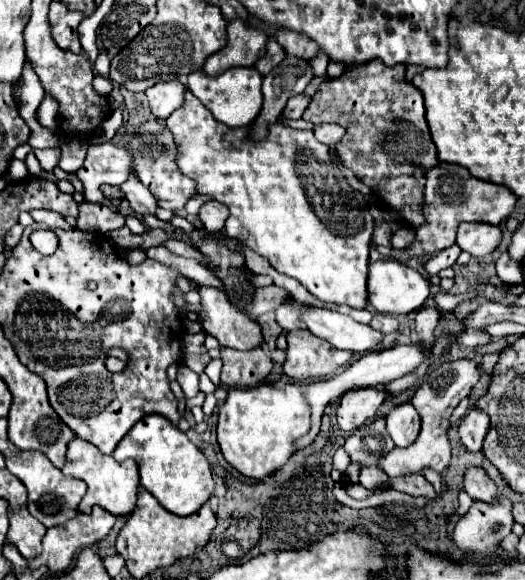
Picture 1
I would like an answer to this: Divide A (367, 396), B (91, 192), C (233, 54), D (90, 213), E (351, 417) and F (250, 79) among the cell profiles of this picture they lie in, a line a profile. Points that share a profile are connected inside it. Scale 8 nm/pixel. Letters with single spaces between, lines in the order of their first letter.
A E
B
C
D
F

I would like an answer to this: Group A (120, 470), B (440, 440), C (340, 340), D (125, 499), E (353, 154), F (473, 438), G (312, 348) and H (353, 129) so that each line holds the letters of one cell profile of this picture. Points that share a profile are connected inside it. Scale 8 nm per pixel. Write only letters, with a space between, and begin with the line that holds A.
A D
B
C
E H
F
G

